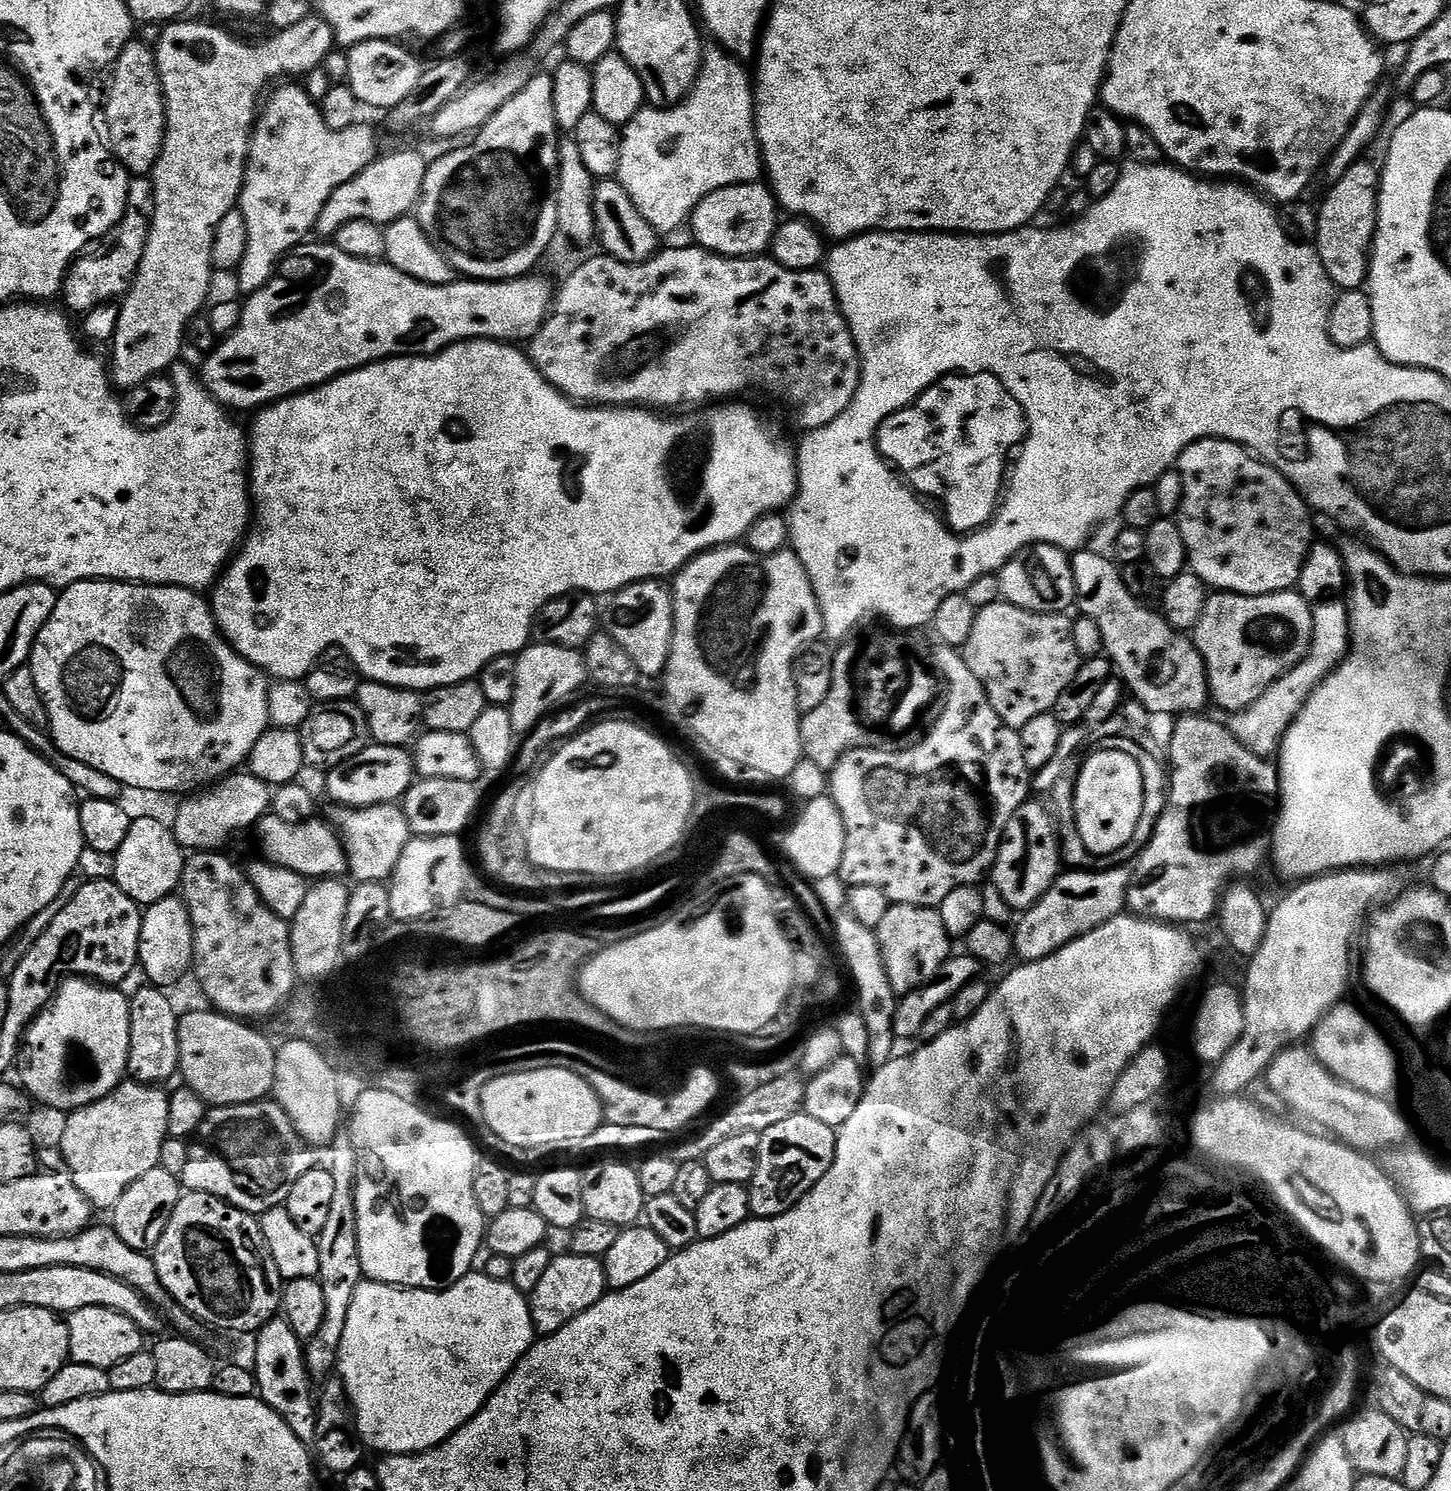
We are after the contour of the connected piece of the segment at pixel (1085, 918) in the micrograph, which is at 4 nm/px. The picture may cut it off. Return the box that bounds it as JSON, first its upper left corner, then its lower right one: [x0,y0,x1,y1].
[1014,872,1130,962]

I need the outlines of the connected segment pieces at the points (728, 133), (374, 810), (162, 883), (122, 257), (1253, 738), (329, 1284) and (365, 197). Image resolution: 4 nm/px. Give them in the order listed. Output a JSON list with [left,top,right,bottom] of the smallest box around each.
[[622,46,764,233],[330,804,414,884],[114,816,185,906],[62,176,154,313],[1230,606,1350,758],[305,1130,363,1380],[314,152,429,237]]

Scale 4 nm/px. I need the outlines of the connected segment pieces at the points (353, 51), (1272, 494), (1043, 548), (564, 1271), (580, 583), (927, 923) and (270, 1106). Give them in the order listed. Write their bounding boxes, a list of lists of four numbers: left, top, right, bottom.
[[346,39,424,112],[1178,440,1310,596],[1000,544,1076,613],[528,1254,605,1337],[210,340,798,694],[874,904,953,994],[178,1099,317,1214]]

